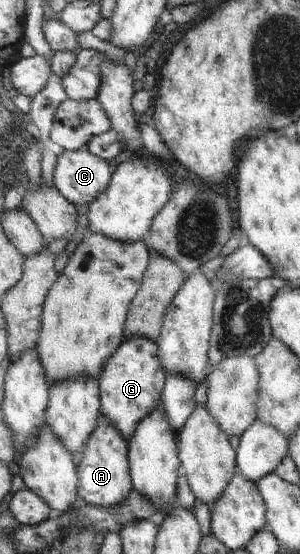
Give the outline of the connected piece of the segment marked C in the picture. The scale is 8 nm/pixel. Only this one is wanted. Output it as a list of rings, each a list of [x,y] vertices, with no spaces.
[[[88,150],[64,151],[53,170],[54,186],[70,203],[90,205],[110,188],[114,168]]]

